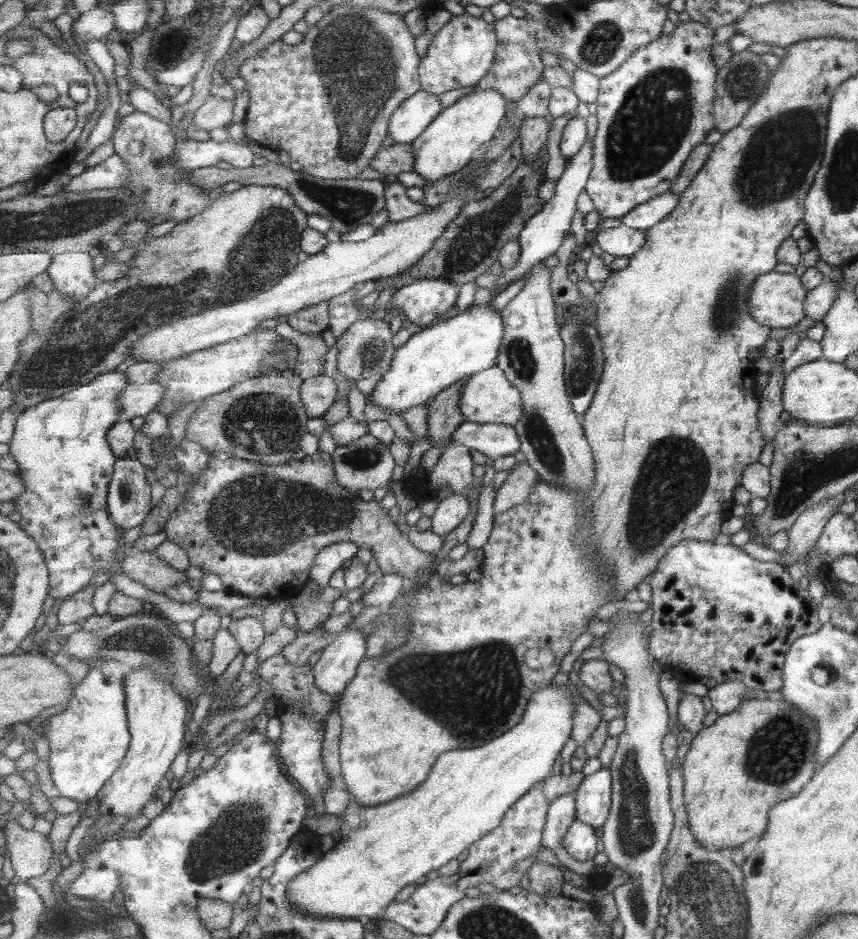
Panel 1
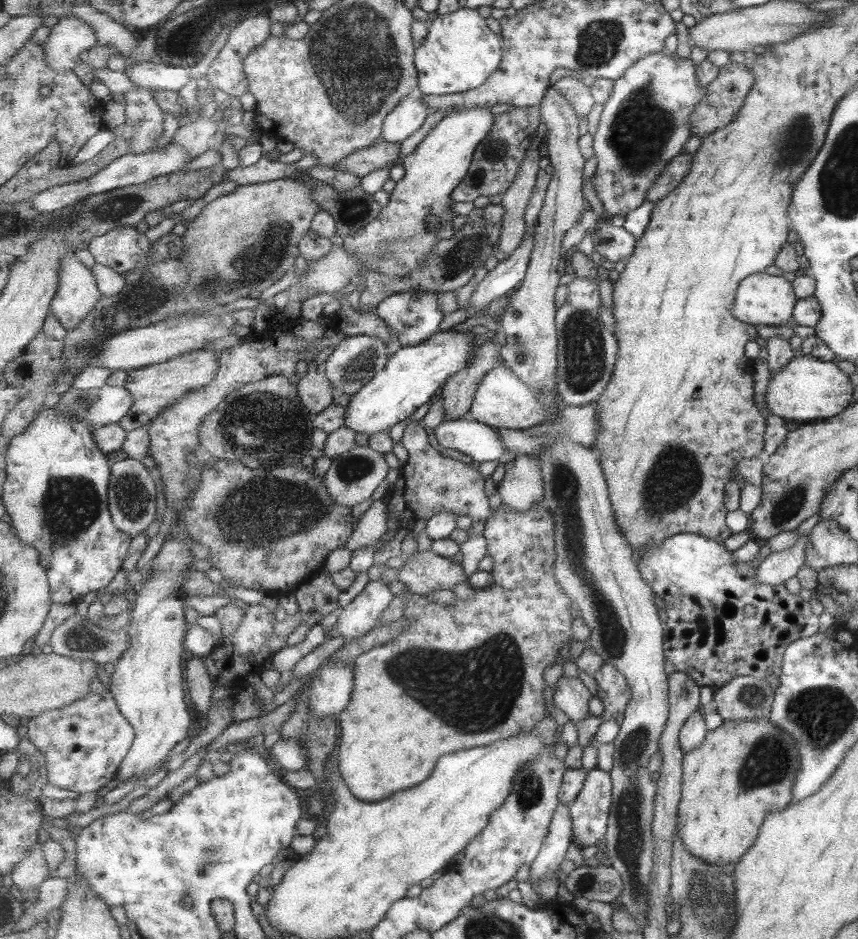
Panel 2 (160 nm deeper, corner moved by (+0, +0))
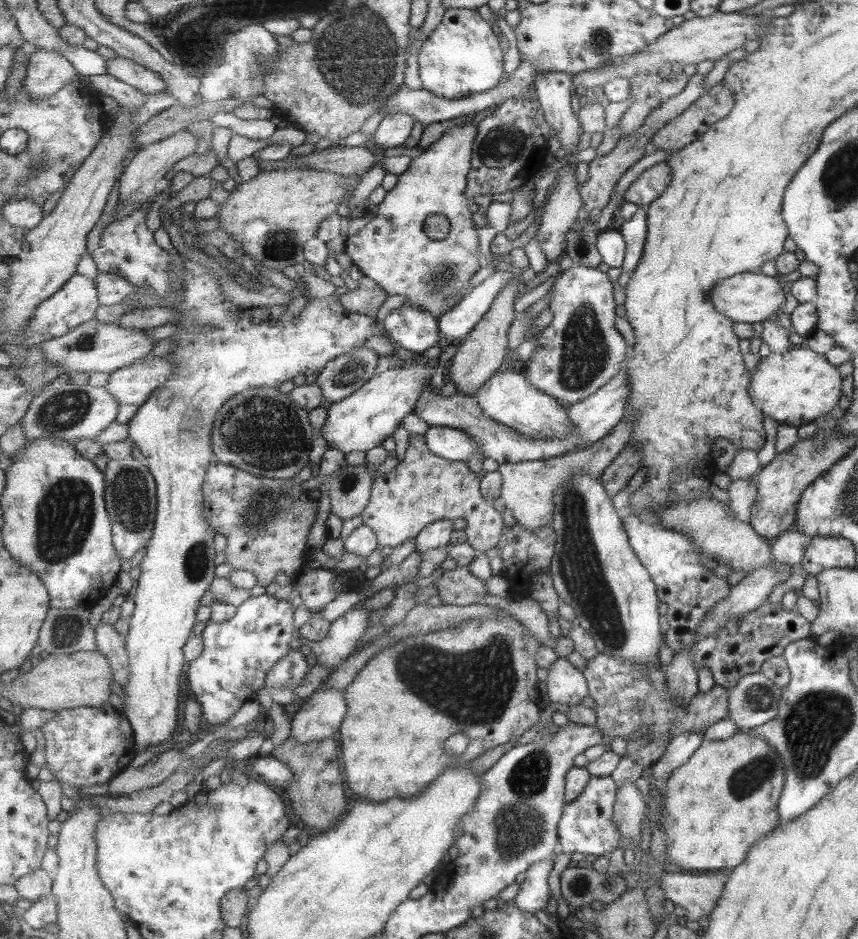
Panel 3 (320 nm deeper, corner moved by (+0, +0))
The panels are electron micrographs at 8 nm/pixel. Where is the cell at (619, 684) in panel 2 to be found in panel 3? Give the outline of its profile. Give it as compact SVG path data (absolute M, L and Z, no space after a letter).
M600 652L588 660L584 675L588 680L588 695L594 700L598 716L596 725L606 734L606 745L619 737L629 740L635 731L643 727L653 731L651 744L639 754L635 752L631 758L645 769L651 768L666 754L667 741L672 741L674 736L689 732L704 733L711 724L729 715L729 692L715 684L707 692L695 693L684 707L675 706L671 688L668 687L666 668L661 665L661 660L647 668L645 663L635 659Z

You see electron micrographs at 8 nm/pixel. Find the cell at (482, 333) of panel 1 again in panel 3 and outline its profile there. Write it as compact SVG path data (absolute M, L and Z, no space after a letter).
M419 353L420 358L396 361L387 371L373 376L373 378L351 394L349 398L333 403L329 407L326 423L322 428L322 437L328 443L328 448L349 452L367 452L381 446L387 436L394 436L394 432L401 426L403 418L413 413L423 396L423 390L435 369L427 369L425 363L430 361Z

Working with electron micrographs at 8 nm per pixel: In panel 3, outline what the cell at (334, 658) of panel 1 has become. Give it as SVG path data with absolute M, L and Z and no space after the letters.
M319 689L297 711L290 737L299 745L332 738L340 732L348 710L345 691Z

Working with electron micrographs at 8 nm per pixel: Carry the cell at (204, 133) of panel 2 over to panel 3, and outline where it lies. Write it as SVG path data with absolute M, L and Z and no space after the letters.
M183 130L173 136L161 138L161 141L141 147L137 154L132 157L130 163L124 169L120 178L118 192L120 204L131 204L132 202L148 202L154 198L165 183L165 174L171 172L179 160L186 159L197 150L197 133Z

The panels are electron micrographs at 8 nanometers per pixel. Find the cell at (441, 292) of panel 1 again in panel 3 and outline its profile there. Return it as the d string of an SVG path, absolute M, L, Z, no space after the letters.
M423 307L393 310L384 320L384 329L393 341L413 353L422 353L443 343L439 320Z

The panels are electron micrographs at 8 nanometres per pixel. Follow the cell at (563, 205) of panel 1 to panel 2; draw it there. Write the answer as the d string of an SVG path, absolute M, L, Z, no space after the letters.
M538 223L534 225L534 230L527 233L521 247L488 272L474 290L466 309L476 310L479 313L480 310L487 309L493 300L513 294L522 285L533 256L537 229Z

